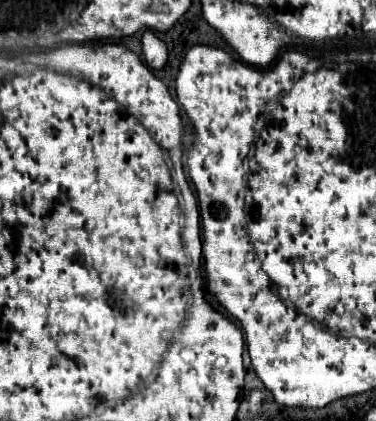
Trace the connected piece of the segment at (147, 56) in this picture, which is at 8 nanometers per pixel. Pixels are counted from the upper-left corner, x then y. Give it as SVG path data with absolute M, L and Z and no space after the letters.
M146 30L142 34L142 46L144 46L144 60L150 68L154 70L160 70L164 64L166 64L166 58L168 58L168 48L166 44L150 30Z

